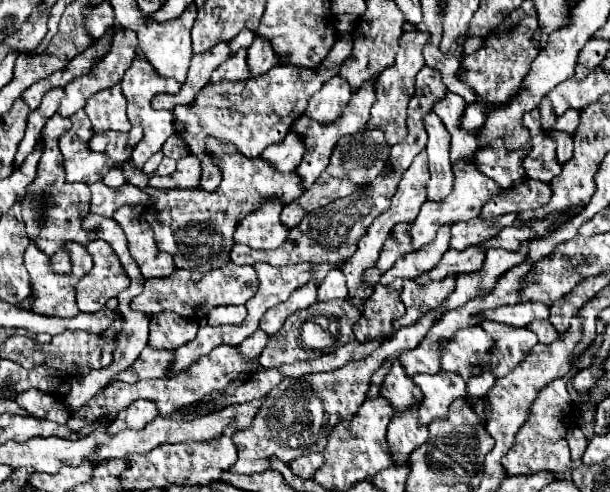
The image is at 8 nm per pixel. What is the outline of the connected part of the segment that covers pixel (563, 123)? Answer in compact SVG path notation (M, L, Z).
M567 110L563 116L557 116L555 122L555 130L565 130L569 134L573 134L577 130L577 120L579 120L579 110Z

